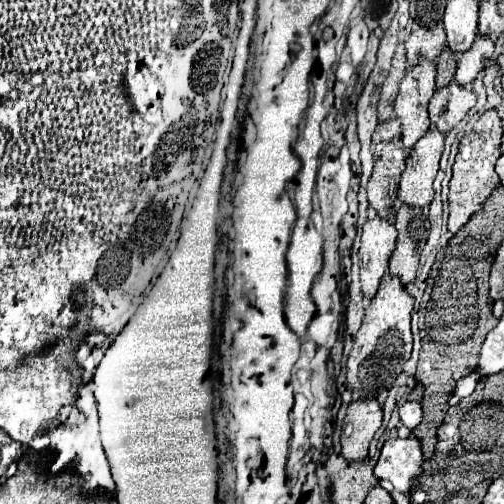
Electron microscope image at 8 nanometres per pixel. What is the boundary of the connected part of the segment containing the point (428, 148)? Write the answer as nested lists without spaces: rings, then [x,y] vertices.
[[[429,130],[415,148],[409,150],[407,168],[399,182],[399,200],[413,208],[425,208],[433,200],[433,180],[439,170],[445,134]]]

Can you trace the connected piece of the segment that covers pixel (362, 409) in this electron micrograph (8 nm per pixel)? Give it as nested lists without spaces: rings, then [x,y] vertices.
[[[359,398],[349,404],[341,434],[341,454],[345,460],[355,462],[367,458],[367,448],[373,440],[373,434],[379,430],[381,420],[383,408],[375,398]]]

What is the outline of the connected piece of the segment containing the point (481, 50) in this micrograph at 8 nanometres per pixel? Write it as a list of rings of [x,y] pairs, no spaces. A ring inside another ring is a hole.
[[[477,36],[473,46],[461,54],[461,58],[457,62],[455,80],[463,86],[471,84],[475,80],[475,76],[479,74],[479,70],[489,66],[491,56],[493,56],[493,48],[495,48],[495,42],[489,36]]]

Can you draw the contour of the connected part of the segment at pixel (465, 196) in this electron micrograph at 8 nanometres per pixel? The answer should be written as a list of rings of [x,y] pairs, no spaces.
[[[487,110],[473,126],[469,134],[465,134],[459,142],[459,152],[453,164],[453,178],[449,182],[449,232],[457,232],[469,218],[471,214],[479,212],[483,202],[491,196],[493,188],[499,184],[499,176],[495,174],[495,162],[501,156],[499,146],[501,146],[501,120],[495,110]]]

